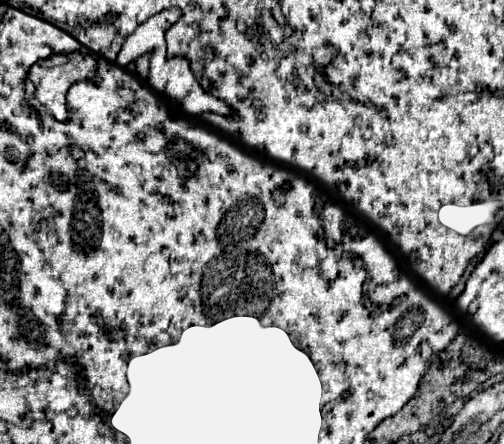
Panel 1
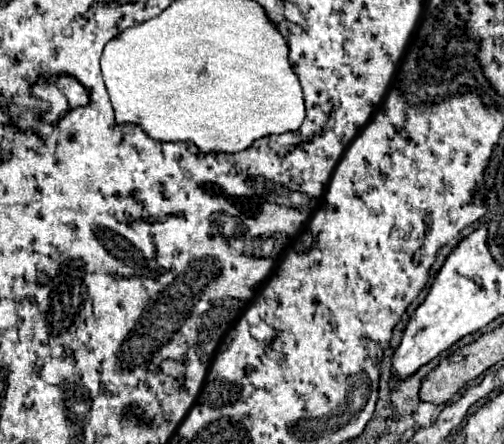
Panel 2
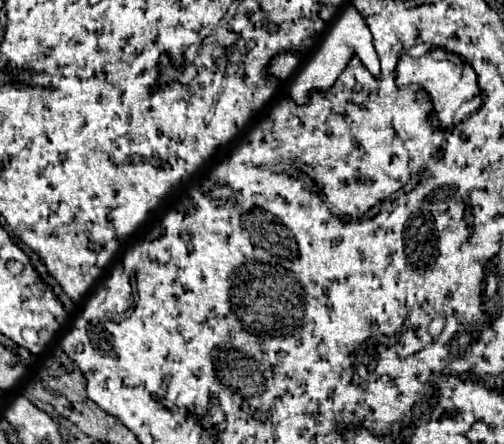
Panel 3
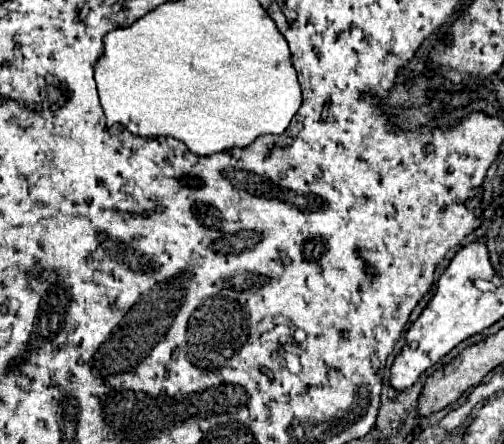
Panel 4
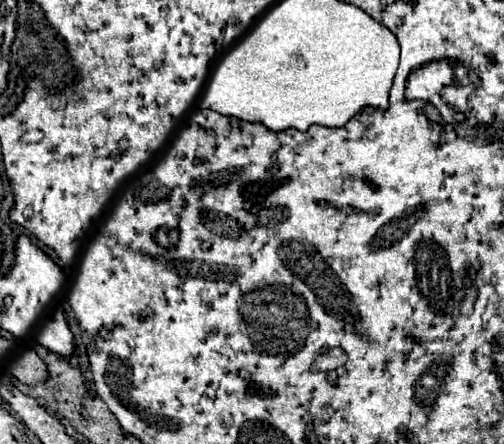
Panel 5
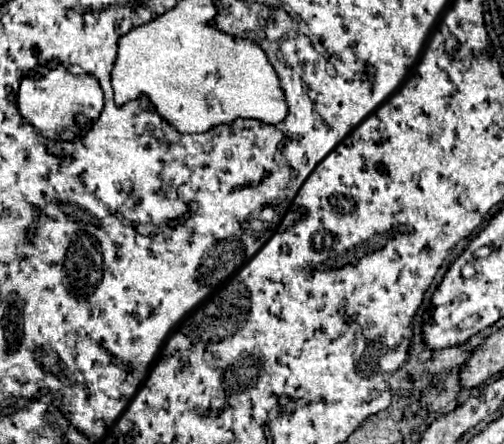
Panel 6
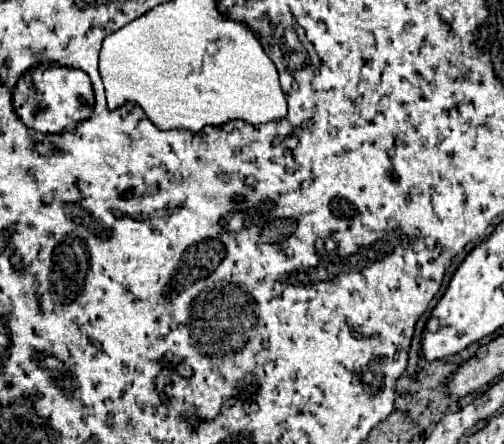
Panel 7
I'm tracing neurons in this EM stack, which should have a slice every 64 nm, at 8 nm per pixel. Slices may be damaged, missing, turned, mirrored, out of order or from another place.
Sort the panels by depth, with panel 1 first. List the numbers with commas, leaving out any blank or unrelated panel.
1, 3, 6, 7, 5, 2, 4

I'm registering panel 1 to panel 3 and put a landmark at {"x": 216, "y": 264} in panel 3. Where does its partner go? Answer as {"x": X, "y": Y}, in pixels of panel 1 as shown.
{"x": 282, "y": 262}

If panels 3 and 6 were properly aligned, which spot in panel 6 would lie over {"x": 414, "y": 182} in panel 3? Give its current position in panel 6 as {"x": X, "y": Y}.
{"x": 91, "y": 195}

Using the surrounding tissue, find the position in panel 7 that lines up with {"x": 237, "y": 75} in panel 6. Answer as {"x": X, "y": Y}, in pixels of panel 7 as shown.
{"x": 228, "y": 68}

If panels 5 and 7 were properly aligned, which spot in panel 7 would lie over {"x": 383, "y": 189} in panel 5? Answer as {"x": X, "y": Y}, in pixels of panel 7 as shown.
{"x": 113, "y": 194}

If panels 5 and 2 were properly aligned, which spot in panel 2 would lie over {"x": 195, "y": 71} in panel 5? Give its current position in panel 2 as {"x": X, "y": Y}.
{"x": 334, "y": 64}

